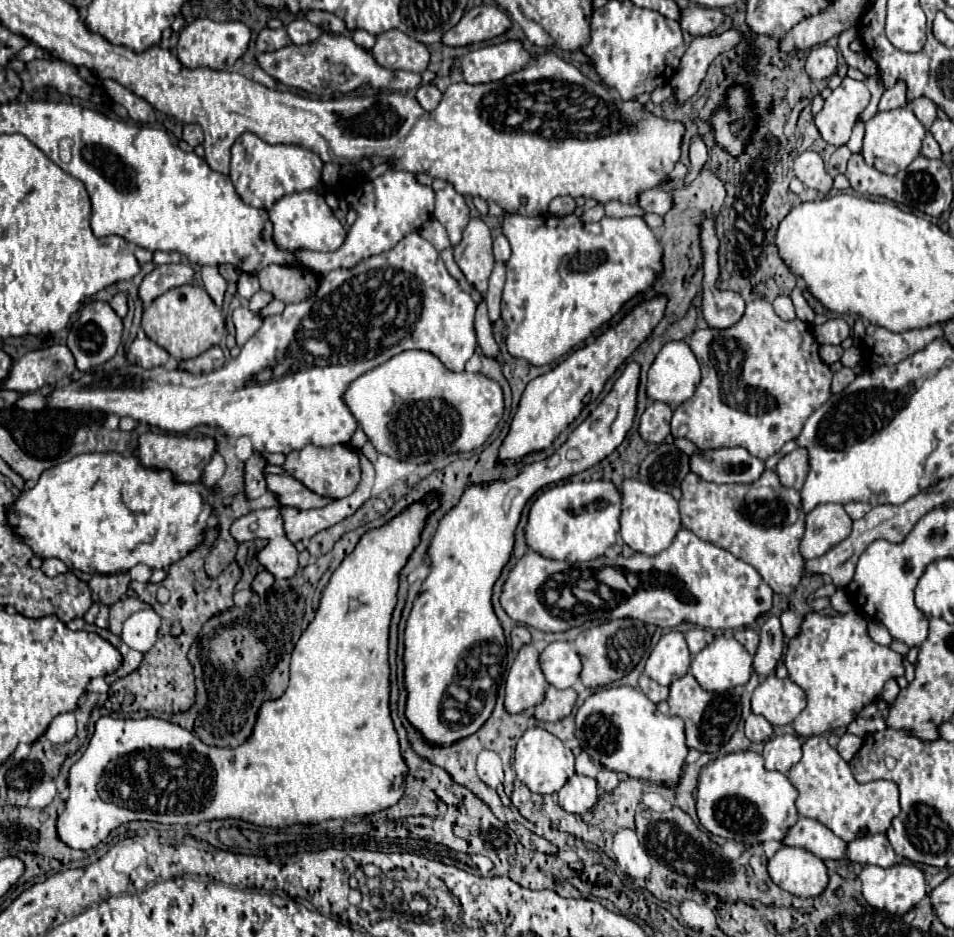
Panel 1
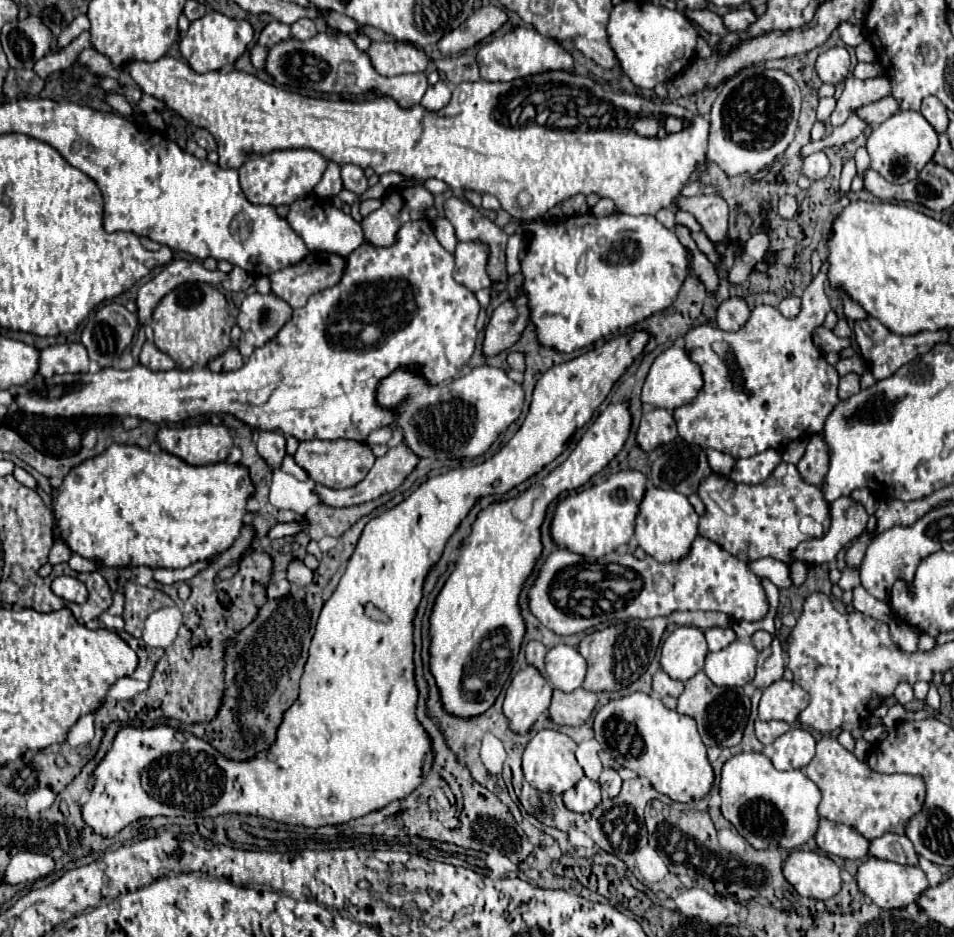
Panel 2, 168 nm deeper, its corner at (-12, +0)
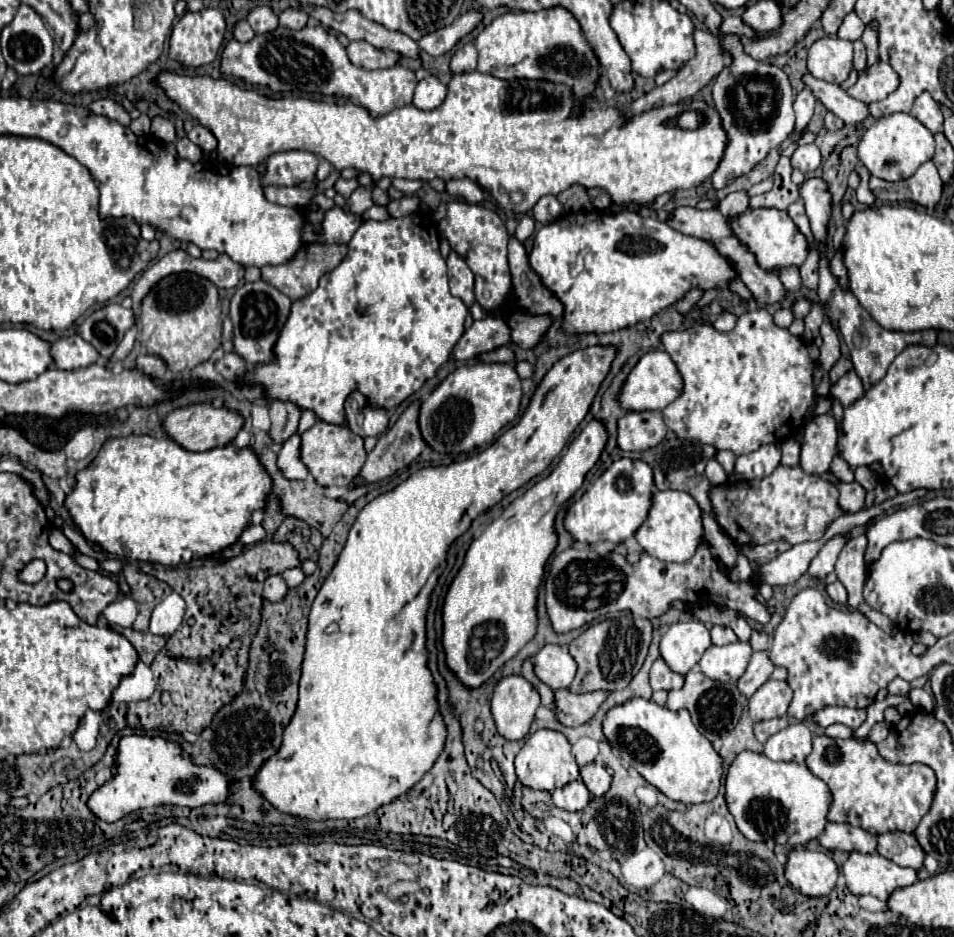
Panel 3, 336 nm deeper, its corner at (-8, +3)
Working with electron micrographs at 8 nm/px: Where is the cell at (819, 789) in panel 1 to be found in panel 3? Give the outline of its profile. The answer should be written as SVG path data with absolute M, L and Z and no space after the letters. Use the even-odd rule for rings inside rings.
M815 736L813 738L813 752L807 756L807 768L813 772L813 776L821 778L833 796L827 820L829 822L847 822L851 826L859 826L871 834L883 834L883 832L913 832L919 824L919 820L929 812L933 790L935 790L935 774L925 764L891 764L883 760L877 754L877 748L873 742L857 742L855 738L847 740L835 740L829 736Z

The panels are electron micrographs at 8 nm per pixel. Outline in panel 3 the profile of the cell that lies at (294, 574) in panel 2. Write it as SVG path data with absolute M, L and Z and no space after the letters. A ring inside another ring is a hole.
M289 568L281 576L285 578L285 582L287 582L289 588L295 588L295 586L299 586L305 580L305 574L303 574L301 568Z

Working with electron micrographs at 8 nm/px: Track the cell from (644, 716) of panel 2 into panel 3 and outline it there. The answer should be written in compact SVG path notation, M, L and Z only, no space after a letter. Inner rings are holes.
M631 698L605 714L603 734L611 748L667 798L699 804L717 796L721 786L721 756L695 728L687 710L673 712L653 700Z

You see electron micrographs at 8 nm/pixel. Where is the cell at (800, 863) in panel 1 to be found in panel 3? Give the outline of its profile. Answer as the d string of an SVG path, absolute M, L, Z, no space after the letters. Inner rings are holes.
M793 848L785 866L785 878L805 896L827 896L837 882L839 868L823 852Z

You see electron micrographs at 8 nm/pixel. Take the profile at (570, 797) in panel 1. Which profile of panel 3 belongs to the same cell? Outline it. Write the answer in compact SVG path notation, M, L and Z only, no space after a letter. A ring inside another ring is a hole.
M581 778L573 780L571 784L567 784L563 788L557 788L553 792L555 806L559 806L563 810L569 810L569 812L583 810L589 804L589 798L591 798L591 794L587 792L587 786L583 784Z

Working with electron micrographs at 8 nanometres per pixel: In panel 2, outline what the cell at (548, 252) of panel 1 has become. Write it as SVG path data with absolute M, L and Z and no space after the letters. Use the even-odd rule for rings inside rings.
M575 215L559 223L535 221L521 225L531 233L527 257L521 261L523 289L529 295L531 321L537 327L539 341L563 353L587 347L605 335L627 329L659 311L665 311L677 299L677 293L689 275L689 251L679 243L677 235L663 227L653 215Z

